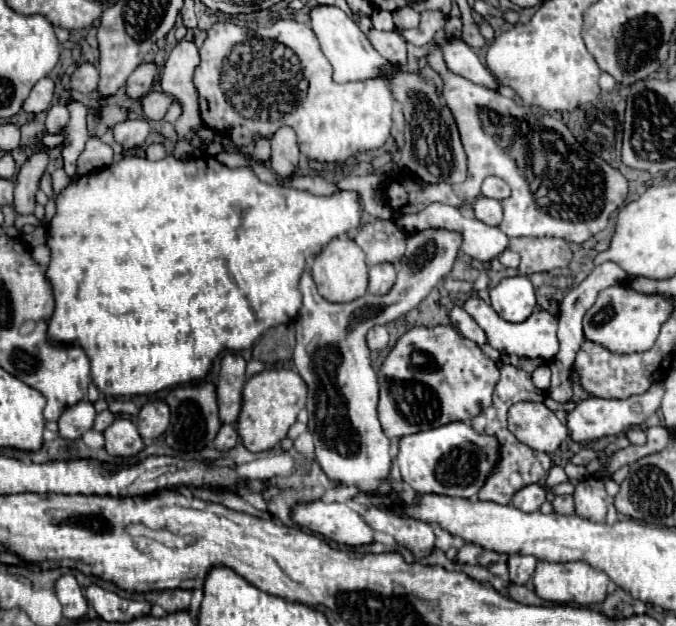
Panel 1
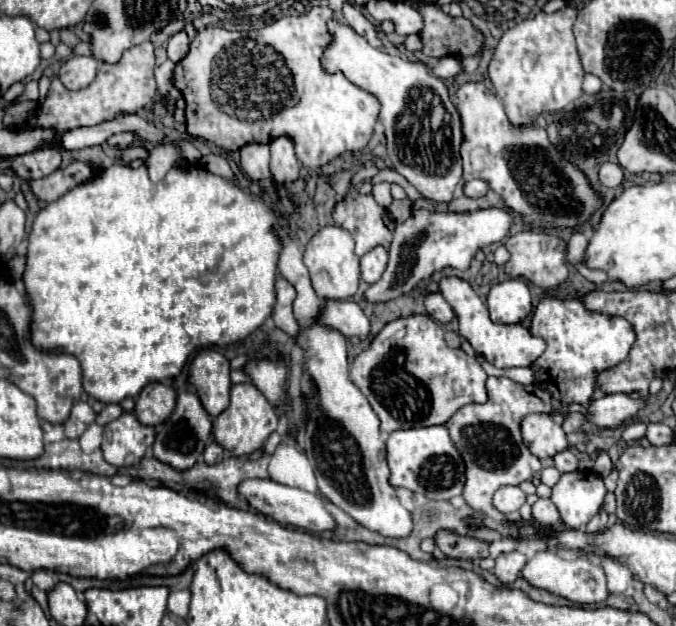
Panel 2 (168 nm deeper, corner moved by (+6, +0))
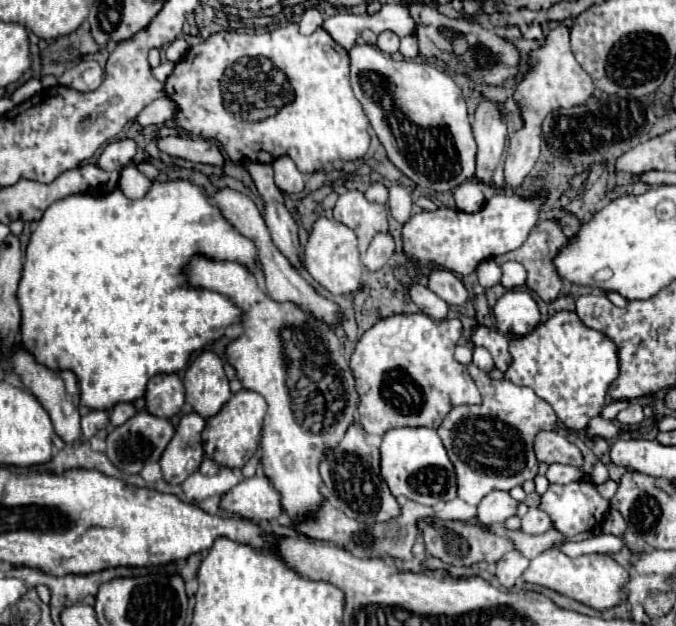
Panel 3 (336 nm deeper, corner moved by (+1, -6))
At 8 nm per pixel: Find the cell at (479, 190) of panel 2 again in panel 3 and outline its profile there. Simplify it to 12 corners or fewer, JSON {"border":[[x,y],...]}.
{"border":[[467,181],[453,193],[457,209],[475,213],[485,205],[483,187]]}

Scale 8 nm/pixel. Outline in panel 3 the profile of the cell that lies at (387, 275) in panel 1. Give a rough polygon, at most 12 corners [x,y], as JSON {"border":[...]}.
{"border":[[379,233],[363,255],[369,271],[379,269],[395,253],[393,237]]}

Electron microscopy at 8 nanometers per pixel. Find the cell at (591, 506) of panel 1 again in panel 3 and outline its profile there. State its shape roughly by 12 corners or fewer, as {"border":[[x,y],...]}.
{"border":[[589,481],[551,485],[541,509],[567,539],[603,523],[609,501]]}

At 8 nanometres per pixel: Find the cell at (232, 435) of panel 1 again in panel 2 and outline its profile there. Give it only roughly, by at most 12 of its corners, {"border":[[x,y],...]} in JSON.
{"border":[[218,443],[204,449],[204,463],[216,465],[224,459]]}

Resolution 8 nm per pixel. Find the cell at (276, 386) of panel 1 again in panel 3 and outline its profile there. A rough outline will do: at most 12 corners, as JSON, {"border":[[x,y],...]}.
{"border":[[237,391],[203,429],[205,457],[243,467],[259,449],[267,403]]}

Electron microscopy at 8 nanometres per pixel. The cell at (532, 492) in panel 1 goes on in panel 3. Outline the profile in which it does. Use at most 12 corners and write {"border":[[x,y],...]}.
{"border":[[493,491],[477,507],[483,525],[505,523],[519,501]]}

